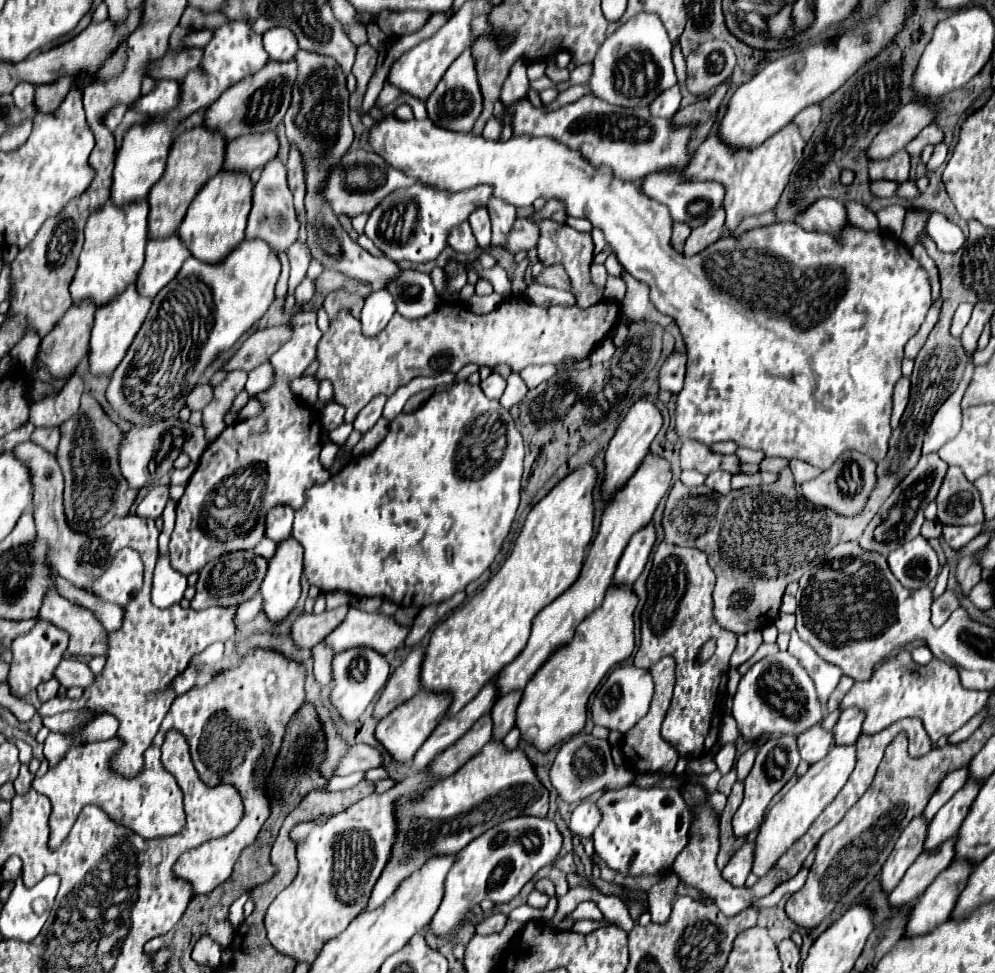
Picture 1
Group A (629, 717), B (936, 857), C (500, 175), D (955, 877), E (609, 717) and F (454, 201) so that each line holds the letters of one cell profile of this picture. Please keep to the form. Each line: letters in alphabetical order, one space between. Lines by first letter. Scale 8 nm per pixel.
A E
B
C
D
F

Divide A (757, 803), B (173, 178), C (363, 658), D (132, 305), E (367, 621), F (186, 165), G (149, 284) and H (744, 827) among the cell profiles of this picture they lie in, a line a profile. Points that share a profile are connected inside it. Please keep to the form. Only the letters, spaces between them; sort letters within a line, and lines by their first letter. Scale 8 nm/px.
A H
B F
C
D
E
G

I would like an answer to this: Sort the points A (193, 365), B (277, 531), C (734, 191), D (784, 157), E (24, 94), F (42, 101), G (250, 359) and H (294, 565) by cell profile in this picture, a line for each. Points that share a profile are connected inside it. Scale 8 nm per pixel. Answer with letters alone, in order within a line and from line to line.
A
B
C D
E
F
G
H

